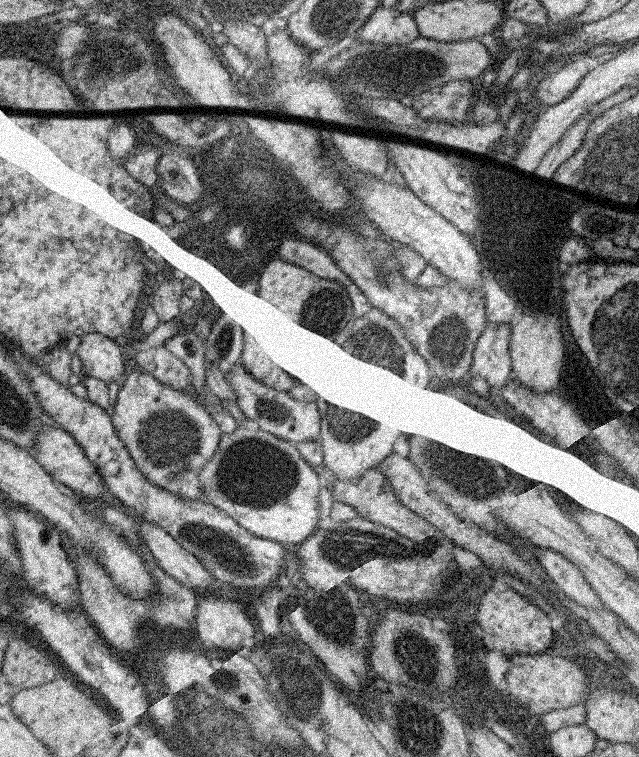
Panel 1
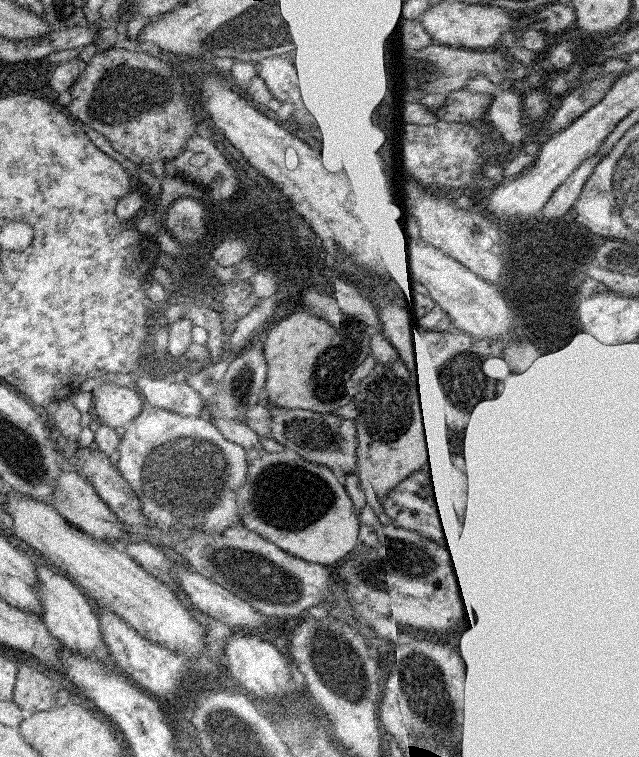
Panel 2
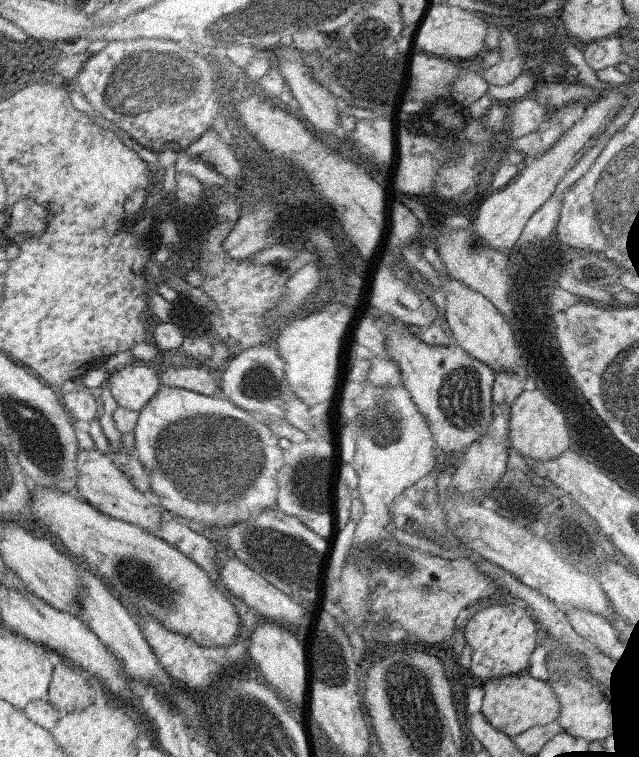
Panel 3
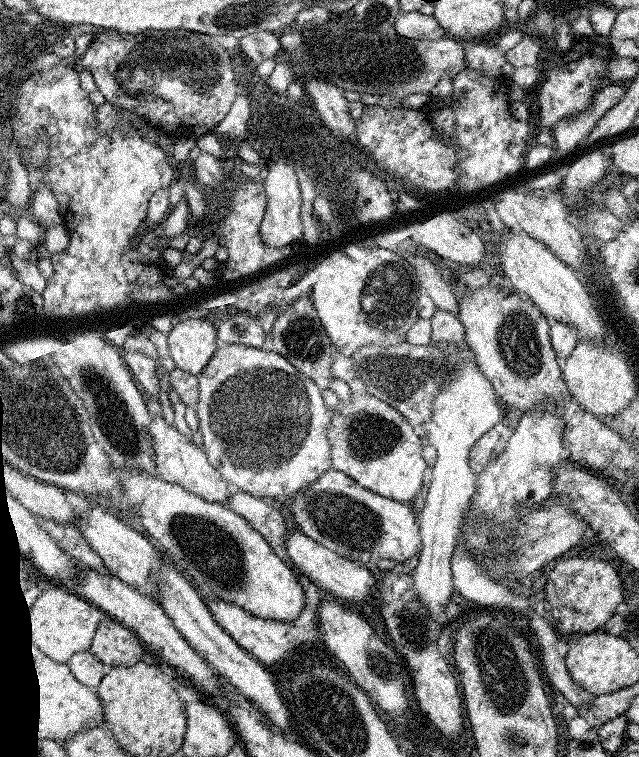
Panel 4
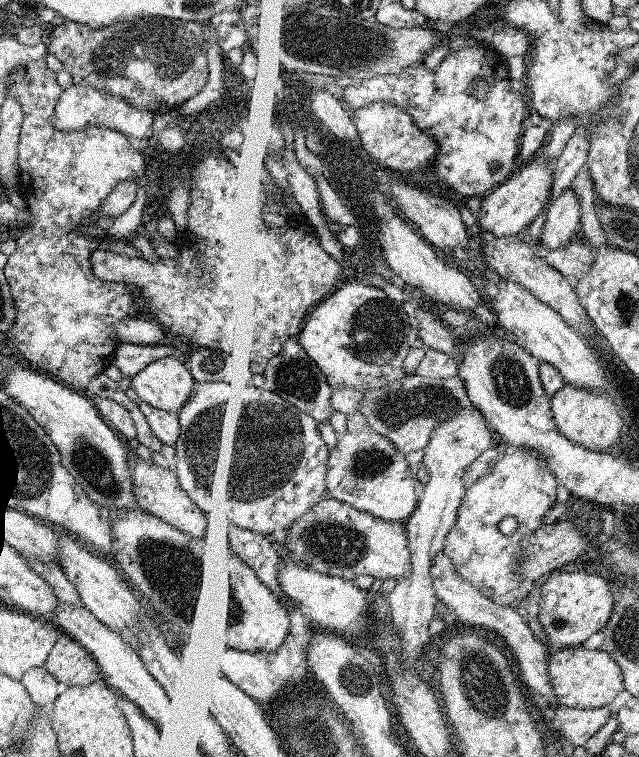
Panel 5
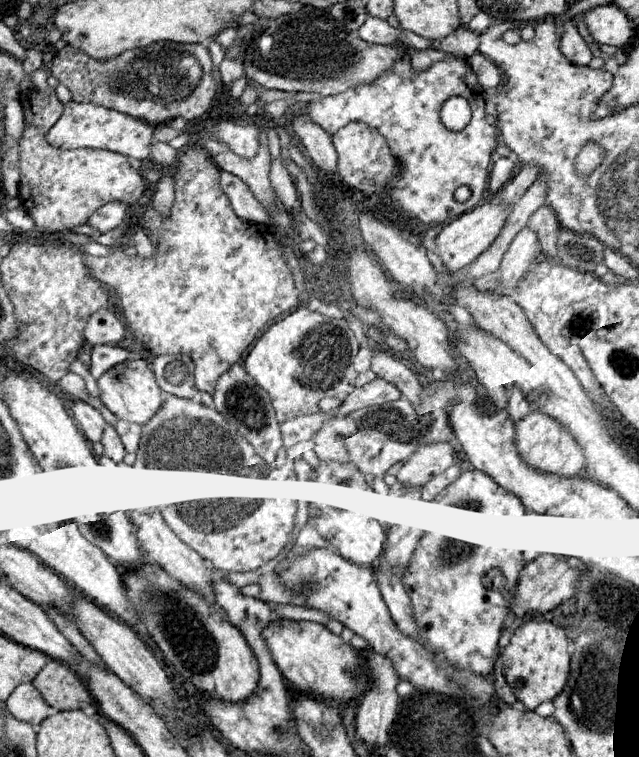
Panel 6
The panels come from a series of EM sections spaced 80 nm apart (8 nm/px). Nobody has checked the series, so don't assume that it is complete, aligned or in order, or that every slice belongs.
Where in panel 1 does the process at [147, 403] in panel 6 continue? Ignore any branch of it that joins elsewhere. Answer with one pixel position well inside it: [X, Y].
[102, 358]

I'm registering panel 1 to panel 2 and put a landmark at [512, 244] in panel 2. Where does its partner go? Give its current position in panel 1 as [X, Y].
[494, 207]

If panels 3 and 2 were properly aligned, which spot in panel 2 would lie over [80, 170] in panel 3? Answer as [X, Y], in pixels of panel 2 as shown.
[63, 183]

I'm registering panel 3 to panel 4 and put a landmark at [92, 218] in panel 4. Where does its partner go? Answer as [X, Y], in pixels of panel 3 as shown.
[68, 217]

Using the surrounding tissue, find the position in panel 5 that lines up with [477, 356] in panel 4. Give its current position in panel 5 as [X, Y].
[468, 386]

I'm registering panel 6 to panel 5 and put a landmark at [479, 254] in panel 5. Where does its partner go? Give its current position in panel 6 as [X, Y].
[436, 280]

